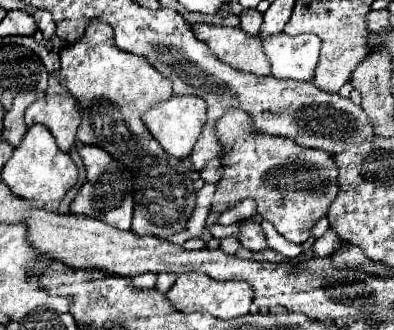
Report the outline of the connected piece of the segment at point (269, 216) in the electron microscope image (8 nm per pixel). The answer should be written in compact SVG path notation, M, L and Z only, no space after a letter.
M239 108L227 110L217 120L215 136L223 144L221 162L225 176L217 184L213 212L221 214L251 196L257 200L257 210L263 220L269 220L289 242L303 244L311 236L315 222L327 214L327 208L339 192L339 170L333 156L323 150L297 146L291 138L255 132L249 114Z

